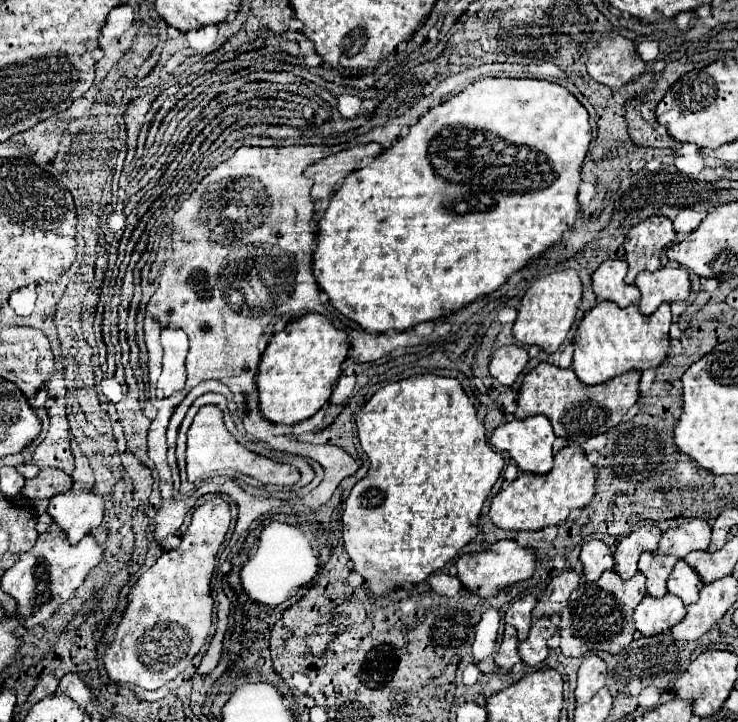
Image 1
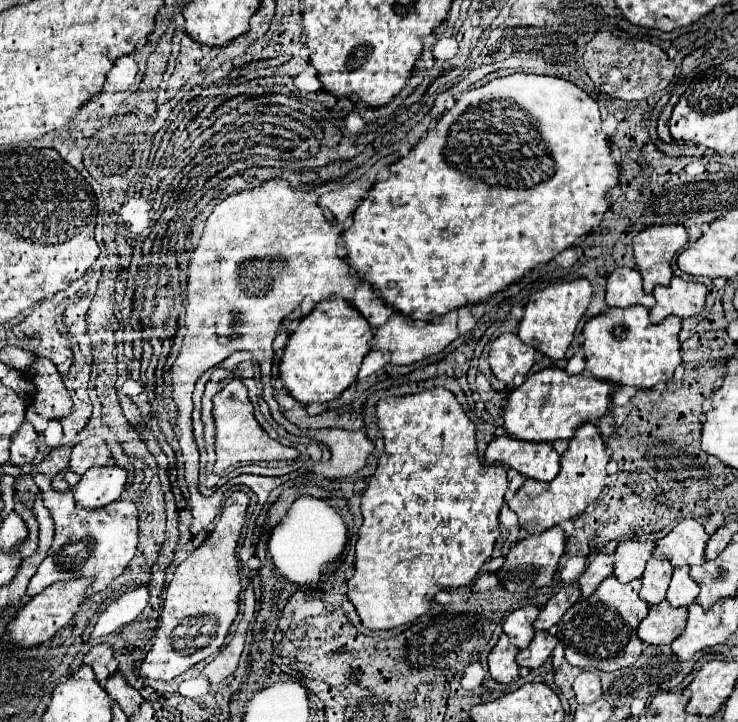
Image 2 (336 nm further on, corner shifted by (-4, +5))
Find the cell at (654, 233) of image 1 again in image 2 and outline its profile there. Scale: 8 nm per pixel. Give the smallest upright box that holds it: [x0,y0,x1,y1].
[633,226,687,294]

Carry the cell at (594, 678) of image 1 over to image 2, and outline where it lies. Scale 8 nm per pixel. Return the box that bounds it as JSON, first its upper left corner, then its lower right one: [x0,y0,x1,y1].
[573,670,601,704]

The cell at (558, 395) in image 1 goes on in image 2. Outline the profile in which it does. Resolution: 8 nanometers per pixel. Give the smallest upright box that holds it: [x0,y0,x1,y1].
[503,368,611,442]

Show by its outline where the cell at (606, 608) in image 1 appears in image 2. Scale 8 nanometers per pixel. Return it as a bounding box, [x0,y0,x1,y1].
[557,576,649,672]

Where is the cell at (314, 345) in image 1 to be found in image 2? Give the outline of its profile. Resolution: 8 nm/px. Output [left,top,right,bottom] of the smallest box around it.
[279,298,371,404]

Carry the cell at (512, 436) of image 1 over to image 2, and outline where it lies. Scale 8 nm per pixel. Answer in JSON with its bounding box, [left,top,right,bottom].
[485,436,559,482]

